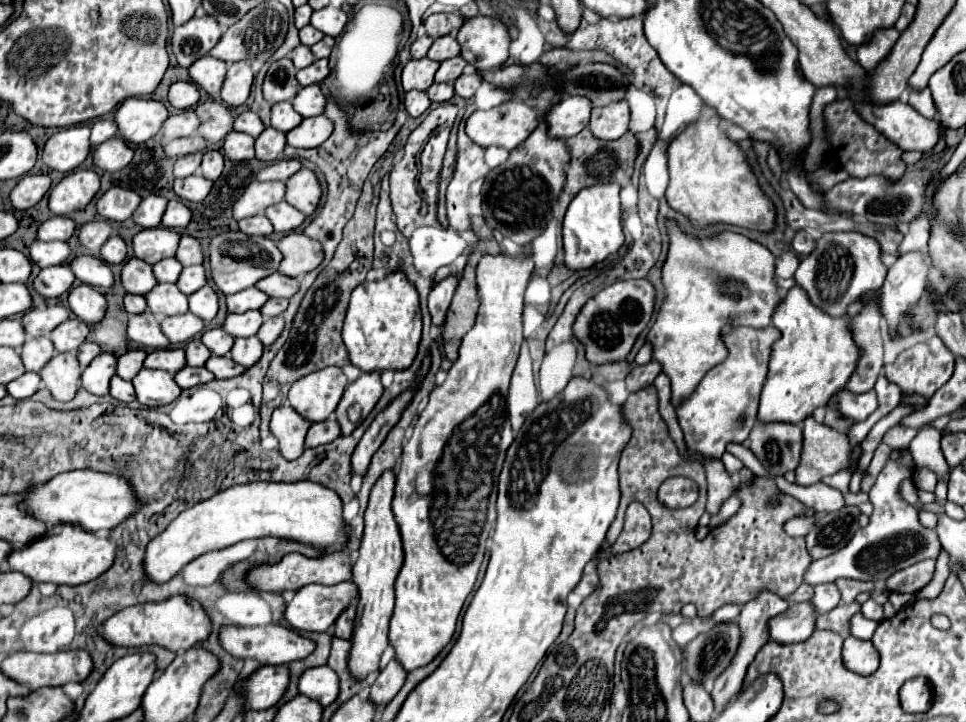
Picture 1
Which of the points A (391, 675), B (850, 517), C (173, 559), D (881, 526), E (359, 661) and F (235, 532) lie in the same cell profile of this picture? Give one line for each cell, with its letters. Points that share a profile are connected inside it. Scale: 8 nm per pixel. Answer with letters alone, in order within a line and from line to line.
A
B
C F
D
E

